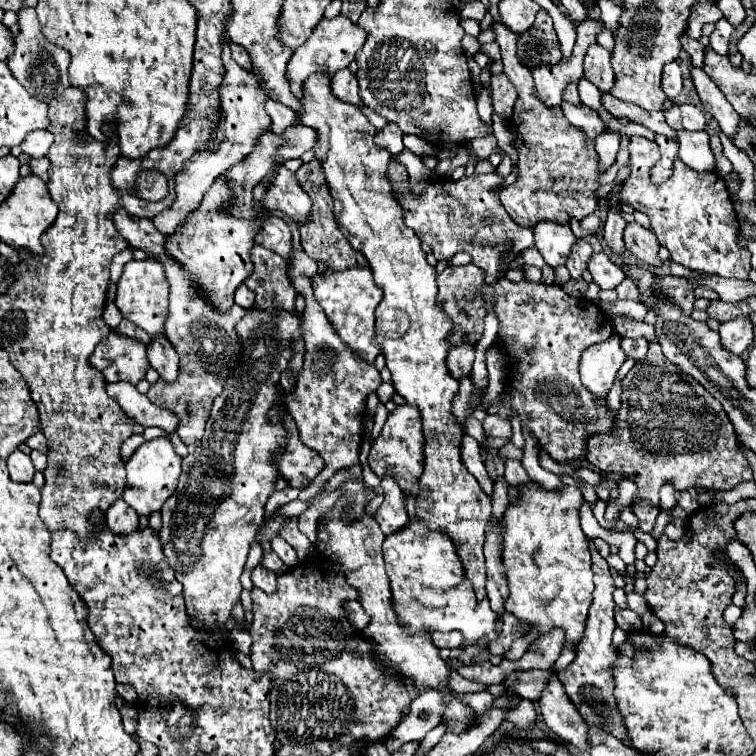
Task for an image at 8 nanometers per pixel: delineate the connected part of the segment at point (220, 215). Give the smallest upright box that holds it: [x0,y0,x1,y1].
[166,163,280,311]

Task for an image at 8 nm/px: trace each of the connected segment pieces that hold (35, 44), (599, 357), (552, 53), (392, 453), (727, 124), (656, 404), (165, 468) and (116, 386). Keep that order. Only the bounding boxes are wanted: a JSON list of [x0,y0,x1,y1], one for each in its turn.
[[8,7,70,101],[580,335,626,399],[516,9,562,69],[368,405,424,495],[690,65,740,137],[588,343,752,505],[124,437,182,517],[106,383,178,433]]

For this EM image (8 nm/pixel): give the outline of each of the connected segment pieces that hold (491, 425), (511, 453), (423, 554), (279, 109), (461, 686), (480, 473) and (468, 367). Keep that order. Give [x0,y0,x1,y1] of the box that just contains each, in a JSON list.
[[482,415,512,439],[498,441,522,461],[384,517,496,643],[266,97,296,135],[450,671,486,693],[460,435,494,495],[446,345,474,379]]

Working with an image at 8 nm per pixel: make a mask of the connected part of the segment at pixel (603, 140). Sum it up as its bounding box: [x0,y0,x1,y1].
[597,131,621,171]

